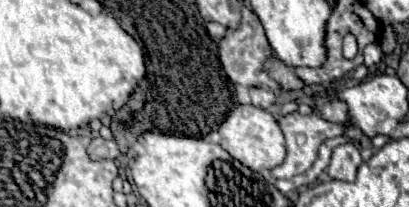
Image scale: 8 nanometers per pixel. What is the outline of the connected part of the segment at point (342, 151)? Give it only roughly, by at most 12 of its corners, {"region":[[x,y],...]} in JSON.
{"region":[[352,142],[332,152],[328,174],[354,182],[364,160]]}

